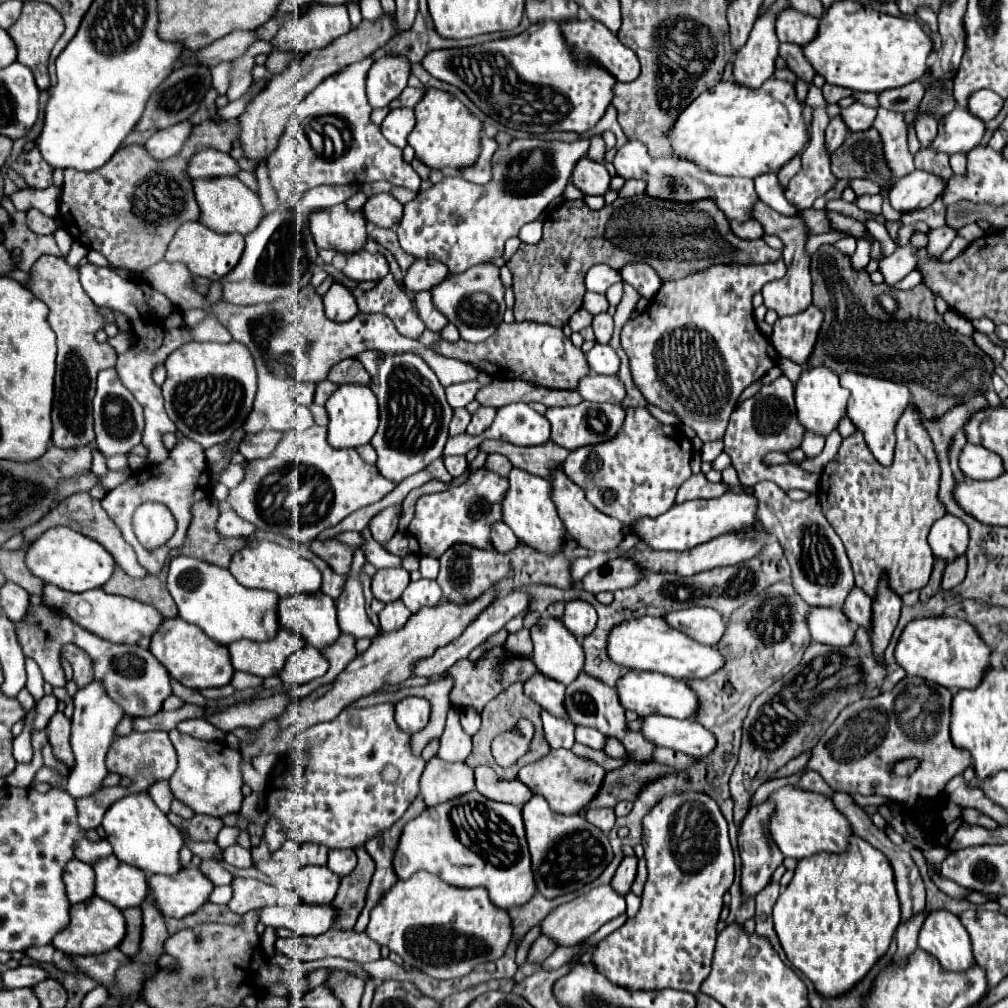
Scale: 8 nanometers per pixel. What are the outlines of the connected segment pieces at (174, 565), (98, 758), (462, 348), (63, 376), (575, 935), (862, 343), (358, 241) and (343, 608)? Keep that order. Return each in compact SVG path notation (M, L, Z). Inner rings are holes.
M177 555L169 563L167 589L179 607L179 617L203 629L203 633L209 639L223 647L241 639L271 641L279 631L277 621L279 597L273 595L273 591L243 587L229 573L229 569L221 569L217 565L209 565L193 557Z
M91 681L89 685L81 687L75 695L75 711L73 711L73 727L71 727L71 747L75 755L75 767L69 773L67 791L75 799L91 797L103 787L103 779L107 777L105 767L105 753L113 741L115 727L125 717L123 709L107 695L105 687L99 681Z
M533 321L501 323L501 327L481 343L469 343L465 339L449 343L439 339L435 341L433 351L443 357L473 365L479 373L487 373L493 379L521 379L549 389L577 389L579 379L589 373L583 351L577 349L563 331L549 327L547 323Z
M43 255L31 269L31 281L25 283L33 295L49 307L49 325L57 335L57 373L55 373L55 399L53 399L53 443L57 447L77 447L95 441L93 433L93 395L95 379L101 369L115 365L117 353L109 345L95 341L95 333L107 325L79 283L77 267L71 267L63 257Z
M601 885L591 889L589 893L559 905L557 909L553 909L539 925L541 925L541 935L549 937L551 941L557 943L557 947L571 947L577 945L585 939L589 939L589 935L593 935L603 923L611 921L613 917L619 917L621 913L625 913L625 897L617 895L611 885Z
M821 245L811 259L811 277L813 281L813 305L819 307L825 315L823 323L823 339L817 343L809 365L829 365L837 375L841 371L861 371L863 375L873 375L881 379L893 379L905 383L911 391L911 403L921 411L921 415L929 421L941 419L951 407L965 403L967 399L981 395L991 385L993 375L993 359L985 355L971 337L965 337L957 331L951 331L943 317L935 311L933 305L933 291L927 285L917 285L909 291L899 291L887 283L875 285L869 279L869 273L855 271L851 265L851 257L841 253L833 245ZM889 293L897 301L897 311L887 313L881 303L879 295Z
M345 203L331 209L311 213L311 233L319 249L333 249L337 253L361 251L367 243L365 217L359 211L347 209Z
M357 549L353 559L353 569L349 573L349 583L345 585L341 599L337 599L337 615L339 615L339 627L345 635L351 635L355 639L363 639L363 637L373 639L379 633L379 627L373 625L371 619L367 617L363 591L361 591L361 585L357 583L363 563L365 563L365 557Z

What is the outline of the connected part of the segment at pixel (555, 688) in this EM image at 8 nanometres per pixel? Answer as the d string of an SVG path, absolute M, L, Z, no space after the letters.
M537 671L525 681L527 697L531 697L535 703L539 703L549 713L561 715L563 719L567 719L565 709L563 709L563 693L565 693L565 685L557 683L555 679L545 677L541 671Z

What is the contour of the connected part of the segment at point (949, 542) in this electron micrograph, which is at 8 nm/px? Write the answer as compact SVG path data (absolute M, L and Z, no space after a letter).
M943 515L929 531L929 545L935 557L951 561L967 551L969 527L955 515Z

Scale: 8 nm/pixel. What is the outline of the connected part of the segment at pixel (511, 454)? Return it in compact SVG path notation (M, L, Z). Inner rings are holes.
M485 439L479 445L479 451L485 451L487 455L491 453L501 453L505 455L515 467L523 467L525 471L531 471L533 475L541 475L549 479L549 471L555 465L561 465L565 457L569 455L567 449L557 447L555 443L545 443L545 445L533 445L533 447L517 447L513 443L505 441L495 441L495 439Z

